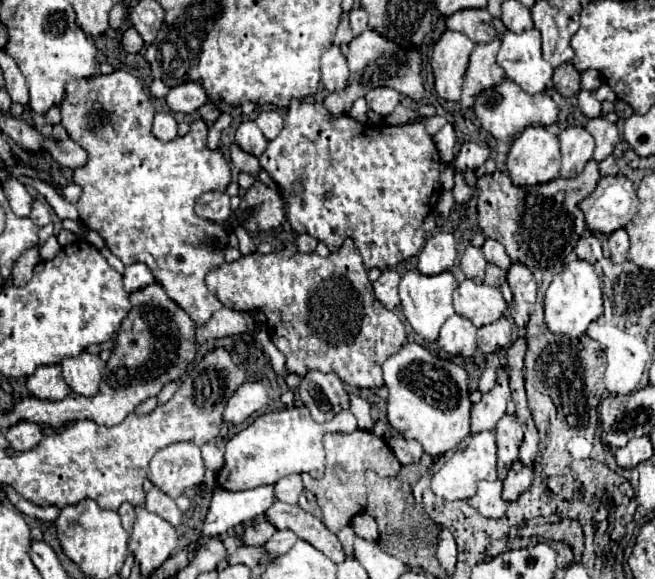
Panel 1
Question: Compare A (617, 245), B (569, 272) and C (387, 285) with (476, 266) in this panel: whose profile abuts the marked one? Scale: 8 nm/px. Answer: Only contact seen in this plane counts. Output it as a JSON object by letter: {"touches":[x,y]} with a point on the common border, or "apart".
{"A":"apart","B":"apart","C":"apart"}

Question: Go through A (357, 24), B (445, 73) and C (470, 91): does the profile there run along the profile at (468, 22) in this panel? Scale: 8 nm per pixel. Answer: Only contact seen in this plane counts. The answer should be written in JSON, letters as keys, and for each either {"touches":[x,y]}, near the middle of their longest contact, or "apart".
{"A":"apart","B":{"touches":[463,34]},"C":{"touches":[487,42]}}

